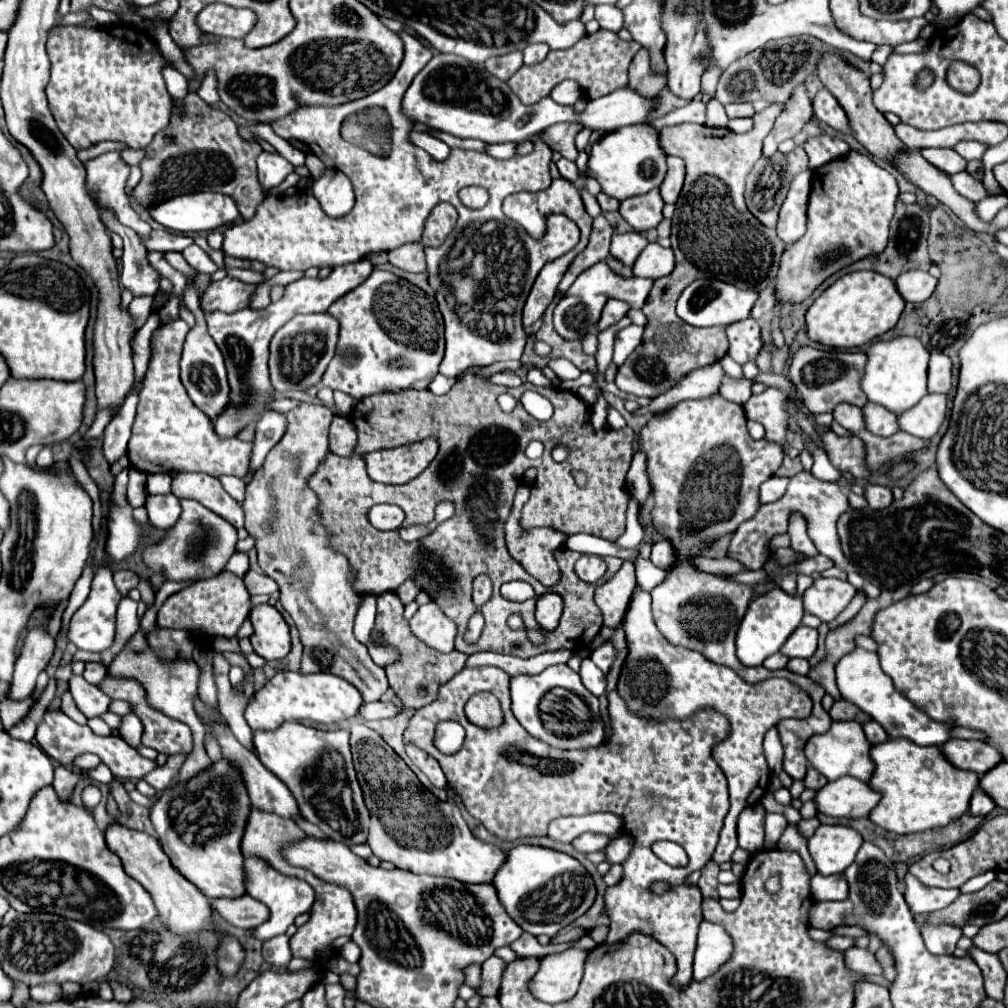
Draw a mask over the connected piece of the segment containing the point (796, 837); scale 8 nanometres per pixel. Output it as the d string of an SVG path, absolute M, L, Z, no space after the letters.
M789 824L783 832L777 846L779 849L787 849L799 853L803 859L808 874L812 877L817 870L807 849L808 842L805 840L806 839L799 834L797 825Z

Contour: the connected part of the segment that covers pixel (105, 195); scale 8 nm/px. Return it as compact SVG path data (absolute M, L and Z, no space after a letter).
M105 153L85 163L87 169L87 191L101 205L115 211L123 225L131 227L139 237L149 237L149 223L141 221L139 215L129 207L125 195L125 179L129 179L129 163L121 159L121 153Z

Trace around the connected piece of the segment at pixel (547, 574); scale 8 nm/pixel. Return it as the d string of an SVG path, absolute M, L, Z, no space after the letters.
M523 483L517 489L511 515L509 515L507 523L505 523L505 541L507 541L507 549L509 549L511 557L515 561L519 561L545 587L549 587L549 585L555 585L559 581L559 567L557 567L557 563L553 559L553 551L565 543L567 535L553 529L553 527L523 527L521 525L521 509L527 503L527 499L529 499L529 485Z

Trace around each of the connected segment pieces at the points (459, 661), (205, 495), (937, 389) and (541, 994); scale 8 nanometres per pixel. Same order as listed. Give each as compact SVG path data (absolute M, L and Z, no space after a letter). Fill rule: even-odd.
M381 593L377 597L377 619L375 619L375 631L377 633L385 633L385 639L383 643L395 647L399 651L399 659L391 665L385 667L385 673L387 673L387 679L389 679L389 685L391 689L395 691L395 695L401 699L401 703L409 709L419 709L427 703L431 703L435 697L437 697L437 691L439 691L439 685L447 683L453 675L457 675L463 665L465 665L465 659L467 655L465 653L459 653L459 651L451 651L447 655L443 653L437 653L433 649L429 649L427 645L423 645L419 639L413 637L411 629L409 629L409 623L403 619L403 603L401 599L397 597L397 593ZM419 685L425 685L427 689L427 695L419 695L417 693L417 687Z
M179 473L173 477L171 493L177 497L187 497L203 503L223 519L227 519L233 527L245 527L245 511L241 503L237 503L221 485L219 479L205 473Z
M942 351L930 354L927 387L929 393L947 393L951 389L951 359Z
M567 949L561 953L537 957L539 971L527 983L531 995L545 1003L559 1003L571 999L581 983L585 957L587 951L581 949Z

